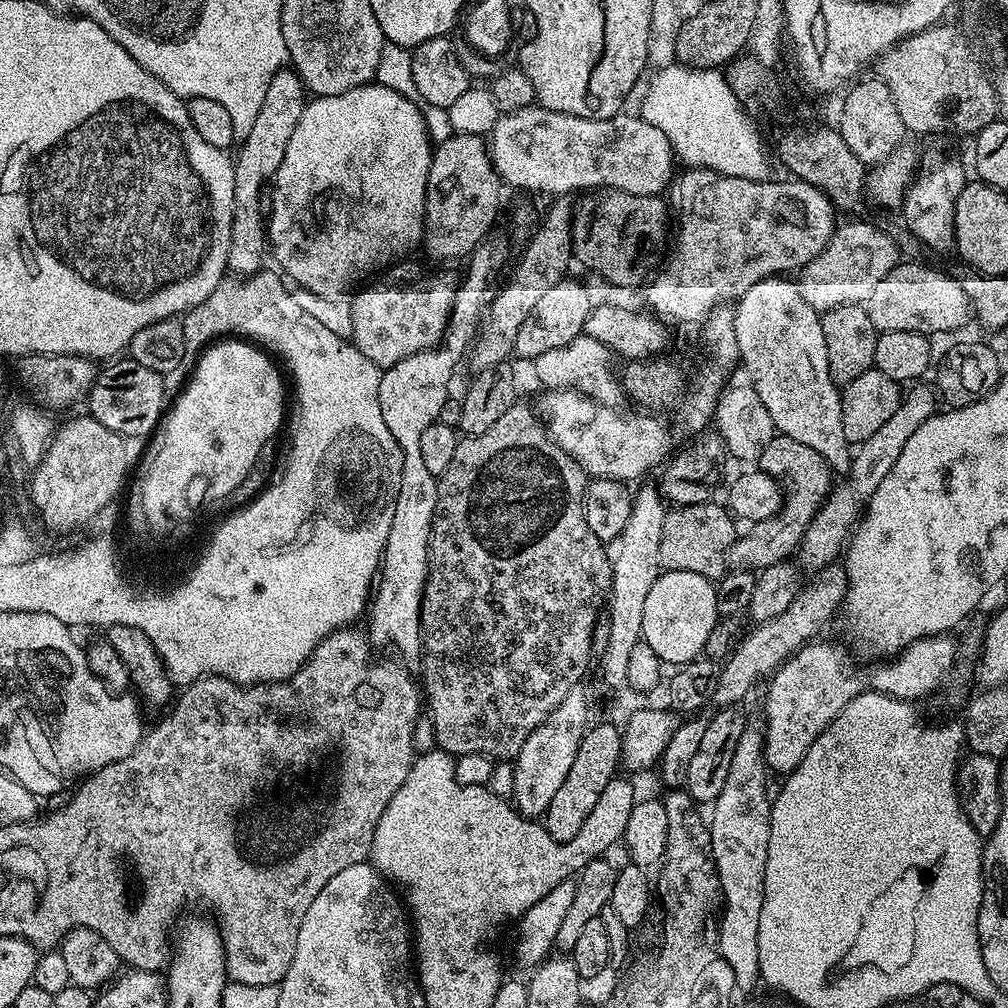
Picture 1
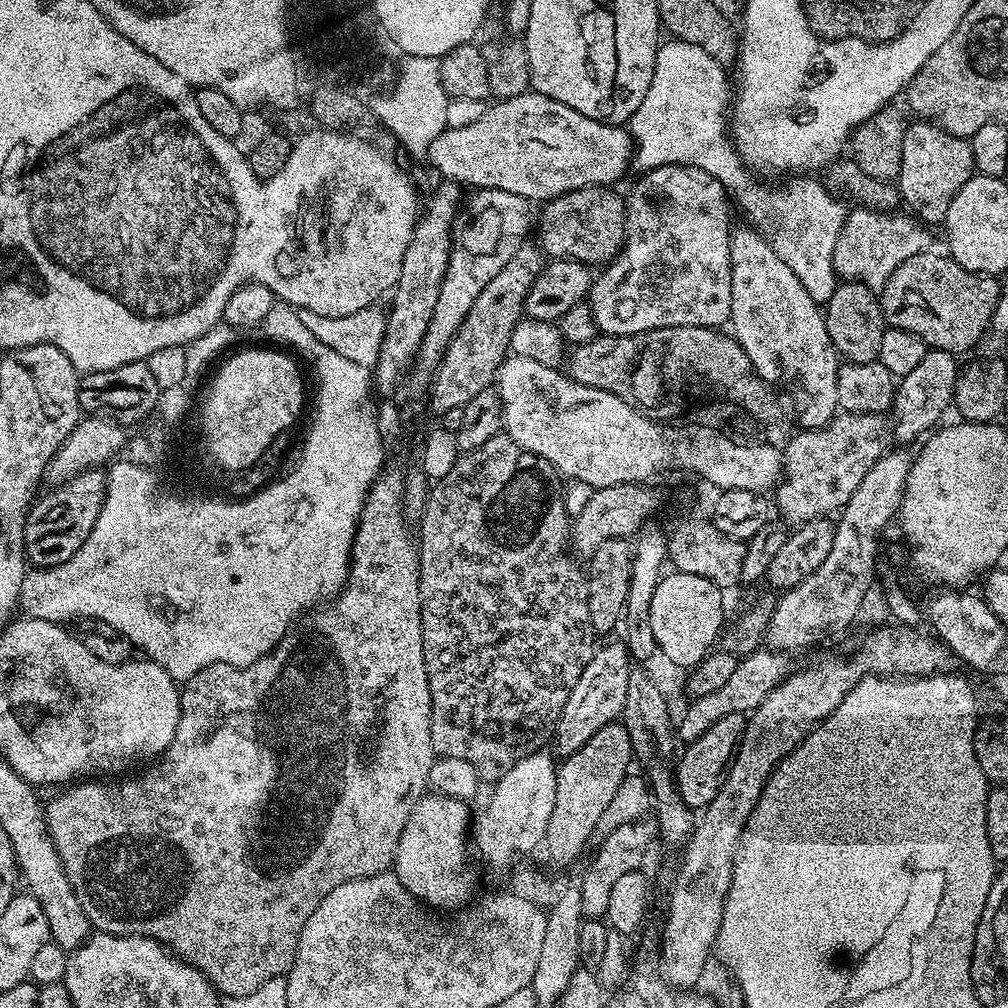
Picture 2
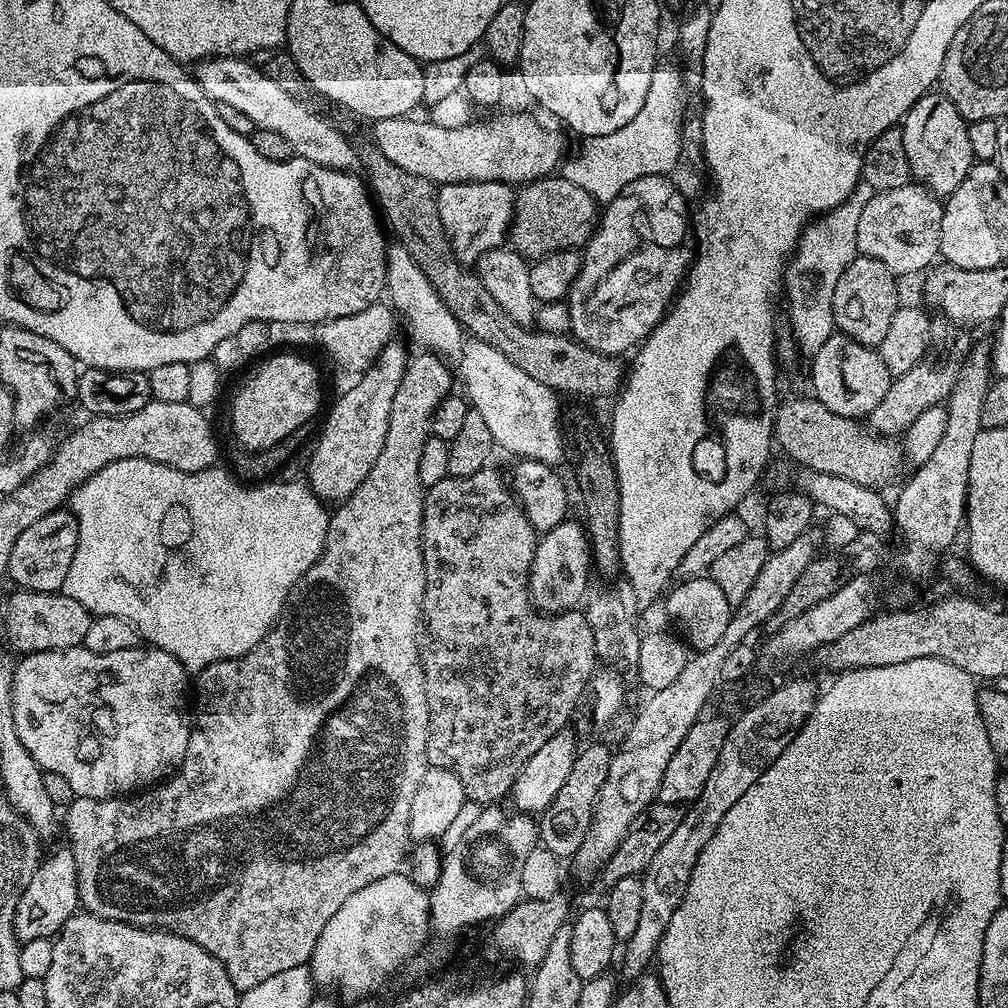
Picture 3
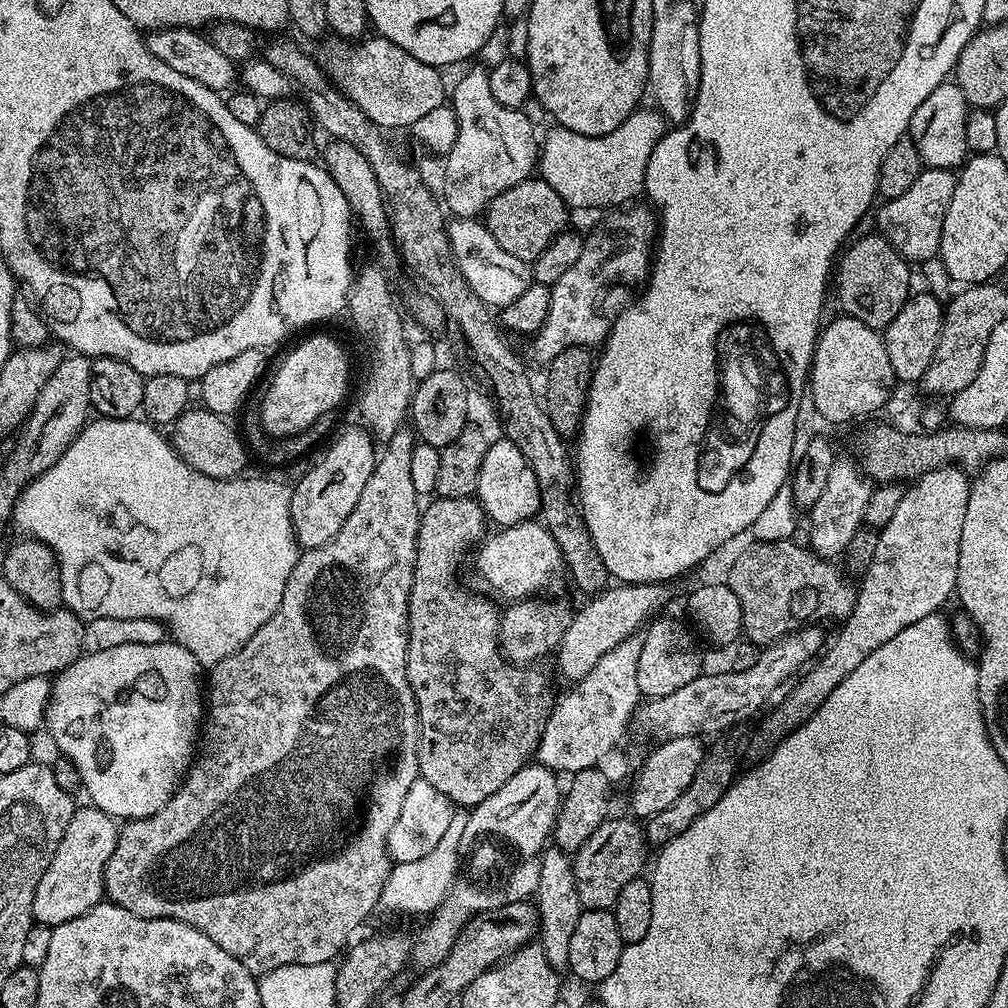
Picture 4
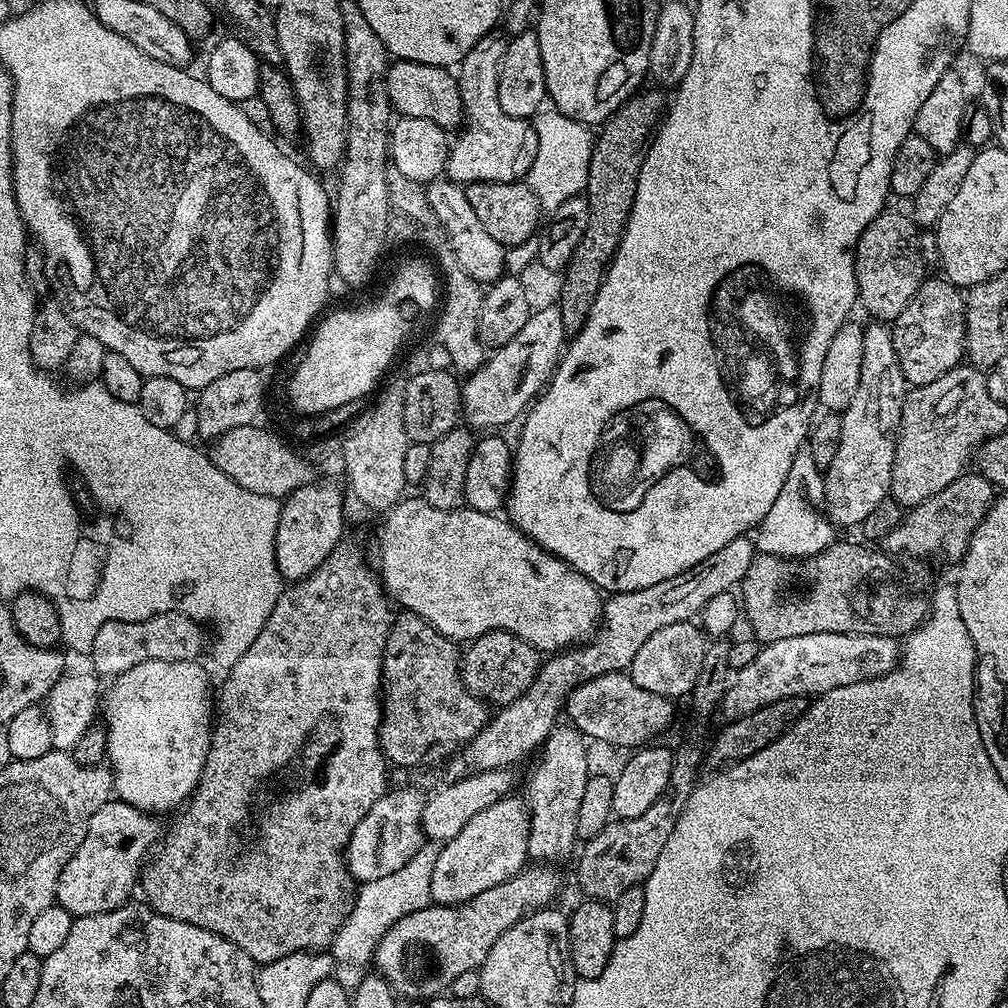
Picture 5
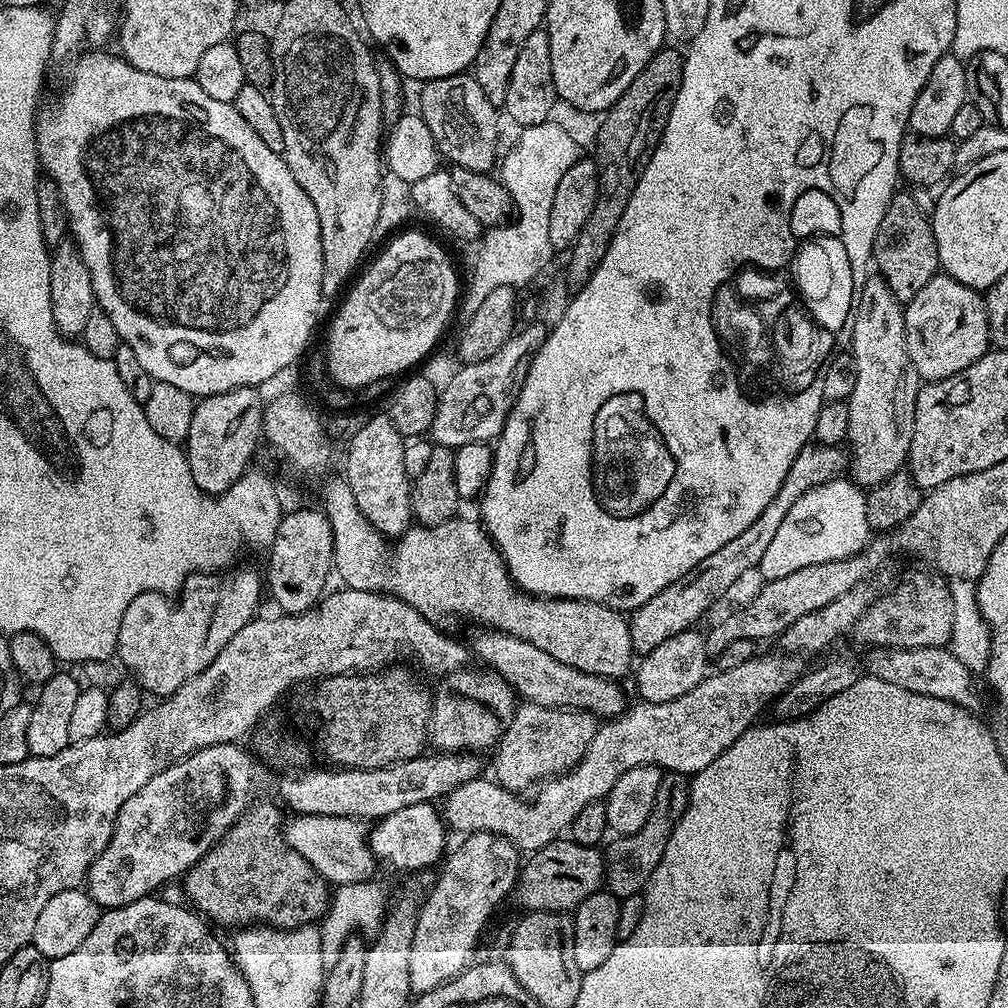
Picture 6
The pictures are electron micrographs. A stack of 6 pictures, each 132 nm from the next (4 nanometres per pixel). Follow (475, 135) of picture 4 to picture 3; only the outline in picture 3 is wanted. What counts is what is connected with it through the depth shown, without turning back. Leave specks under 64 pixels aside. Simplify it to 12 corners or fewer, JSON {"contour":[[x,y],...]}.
{"contour":[[442,184],[438,214],[461,264],[509,239],[513,185]]}

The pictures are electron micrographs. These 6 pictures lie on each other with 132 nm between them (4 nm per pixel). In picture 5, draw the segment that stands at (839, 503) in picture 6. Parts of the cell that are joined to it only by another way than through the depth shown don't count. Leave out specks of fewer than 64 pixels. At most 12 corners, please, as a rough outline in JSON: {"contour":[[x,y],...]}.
{"contour":[[796,456],[754,532],[757,553],[817,556],[834,542],[824,472]]}

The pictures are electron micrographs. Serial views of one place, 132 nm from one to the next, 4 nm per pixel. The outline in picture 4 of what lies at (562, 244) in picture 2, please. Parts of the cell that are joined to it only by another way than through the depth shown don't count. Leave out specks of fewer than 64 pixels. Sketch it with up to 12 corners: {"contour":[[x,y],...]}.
{"contour":[[529,178],[488,204],[503,250],[534,262],[569,227],[554,186]]}

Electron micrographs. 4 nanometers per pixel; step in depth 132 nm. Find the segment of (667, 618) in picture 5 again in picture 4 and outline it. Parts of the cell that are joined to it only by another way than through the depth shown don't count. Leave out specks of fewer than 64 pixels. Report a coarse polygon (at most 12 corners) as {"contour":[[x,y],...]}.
{"contour":[[667,583],[605,587],[572,617],[558,656],[568,682],[668,604]]}

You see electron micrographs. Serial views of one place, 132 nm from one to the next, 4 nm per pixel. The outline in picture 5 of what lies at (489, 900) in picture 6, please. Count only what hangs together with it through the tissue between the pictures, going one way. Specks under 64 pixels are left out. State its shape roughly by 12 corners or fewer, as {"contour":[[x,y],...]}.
{"contour":[[523,799],[474,814],[437,851],[435,903],[467,900],[529,863]]}

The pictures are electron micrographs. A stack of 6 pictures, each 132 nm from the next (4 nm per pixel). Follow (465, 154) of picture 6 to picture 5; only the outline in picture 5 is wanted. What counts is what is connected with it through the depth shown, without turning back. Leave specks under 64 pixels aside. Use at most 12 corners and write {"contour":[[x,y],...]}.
{"contour":[[396,60],[386,79],[400,116],[445,130],[463,125],[449,69]]}

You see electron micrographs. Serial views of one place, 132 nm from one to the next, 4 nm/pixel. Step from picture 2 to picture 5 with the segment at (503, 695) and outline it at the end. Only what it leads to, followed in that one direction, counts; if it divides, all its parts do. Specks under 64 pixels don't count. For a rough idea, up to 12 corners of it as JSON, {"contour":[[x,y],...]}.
{"contour":[[395,613],[380,748],[443,765],[488,724],[457,641]]}

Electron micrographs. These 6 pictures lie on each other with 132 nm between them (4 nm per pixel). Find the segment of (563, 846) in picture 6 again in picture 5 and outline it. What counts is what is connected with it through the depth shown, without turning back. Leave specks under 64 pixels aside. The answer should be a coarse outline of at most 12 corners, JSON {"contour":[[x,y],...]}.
{"contour":[[548,862],[464,904],[406,914],[375,971],[427,1002],[560,892]]}

